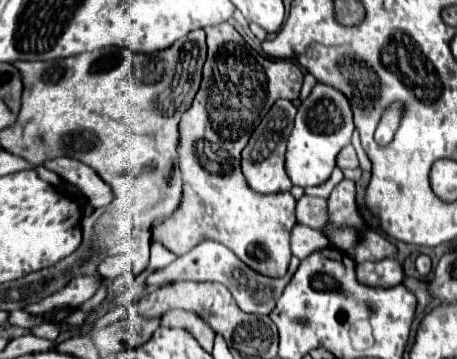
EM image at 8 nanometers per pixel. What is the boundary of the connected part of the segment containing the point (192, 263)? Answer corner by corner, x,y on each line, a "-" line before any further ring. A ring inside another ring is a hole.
204,241
200,245
196,245
192,251
188,251
186,255
178,257
172,265
168,265
166,269
158,271
156,275
146,279
146,285
164,285
164,283
176,283
182,279
192,279
192,281
218,281
222,285
226,285
230,289
230,293
234,295
236,303
240,305
242,311
246,313
270,313
276,305
276,301
282,297
286,285
290,283
294,271
298,269
300,261
294,257
290,271
286,277
282,279
272,279
272,277
264,277
260,273
256,273
252,267
248,267
246,263
242,263
226,245
218,243
218,241

